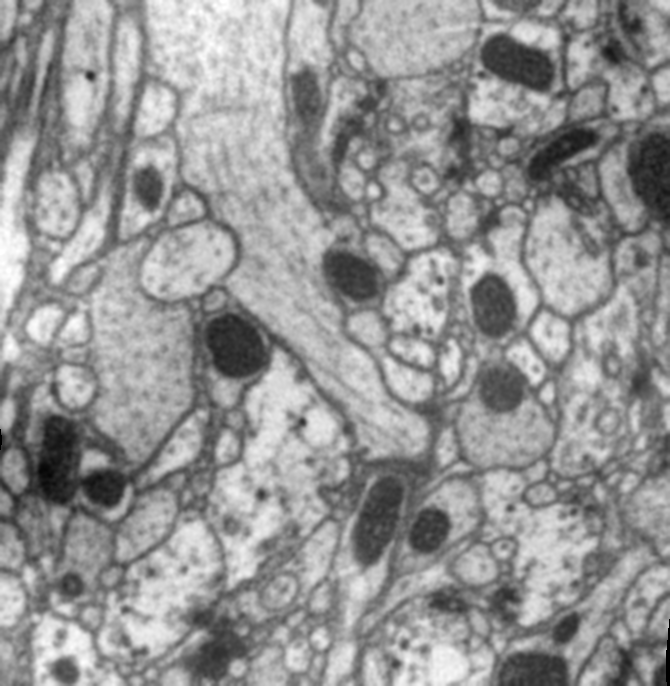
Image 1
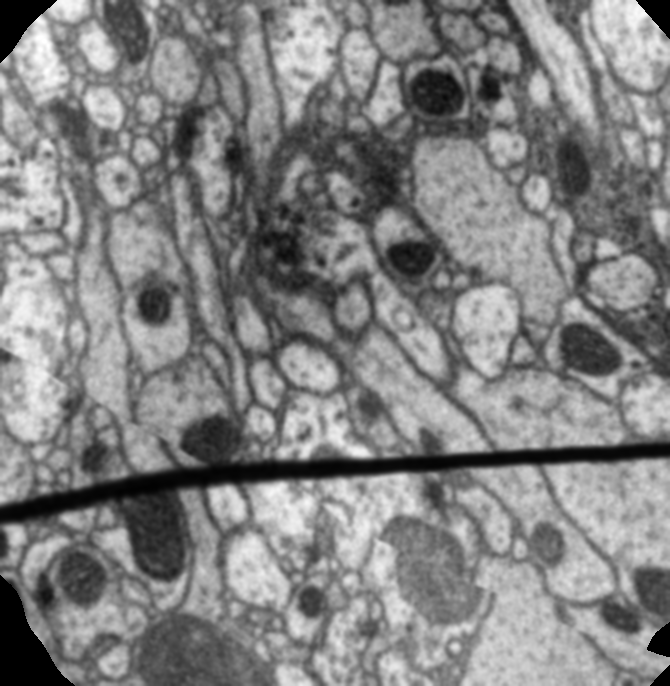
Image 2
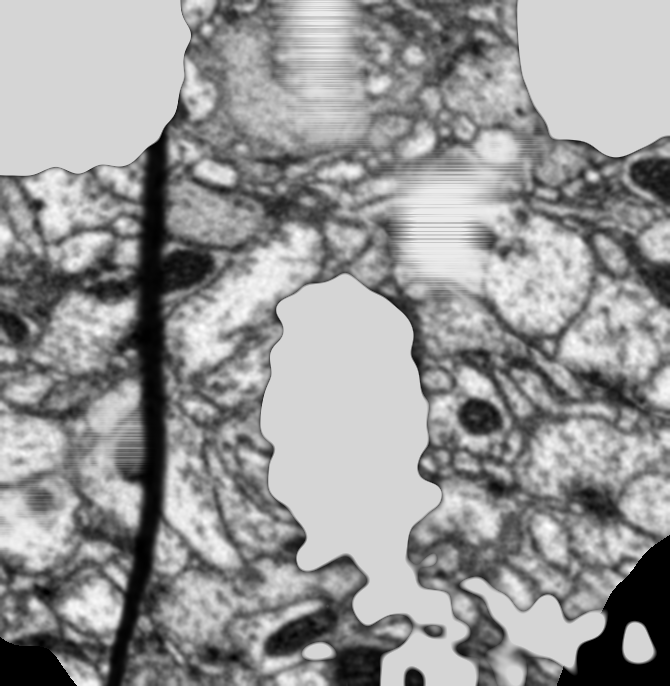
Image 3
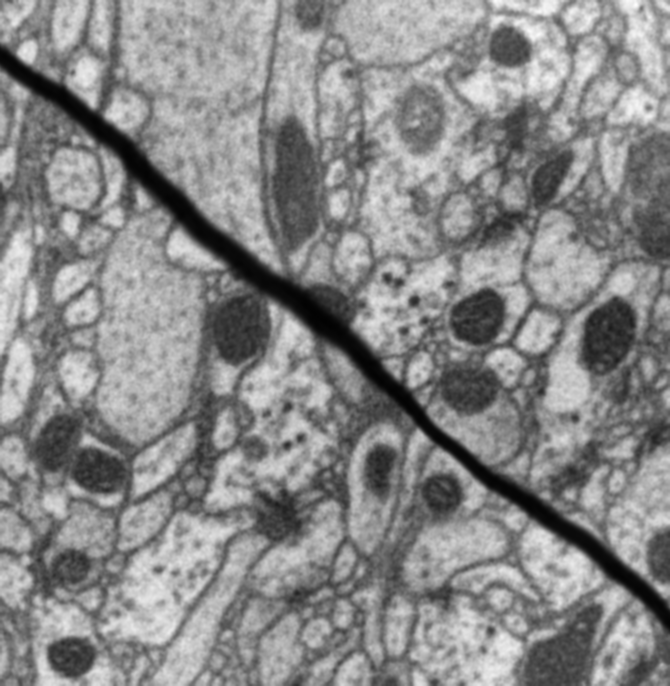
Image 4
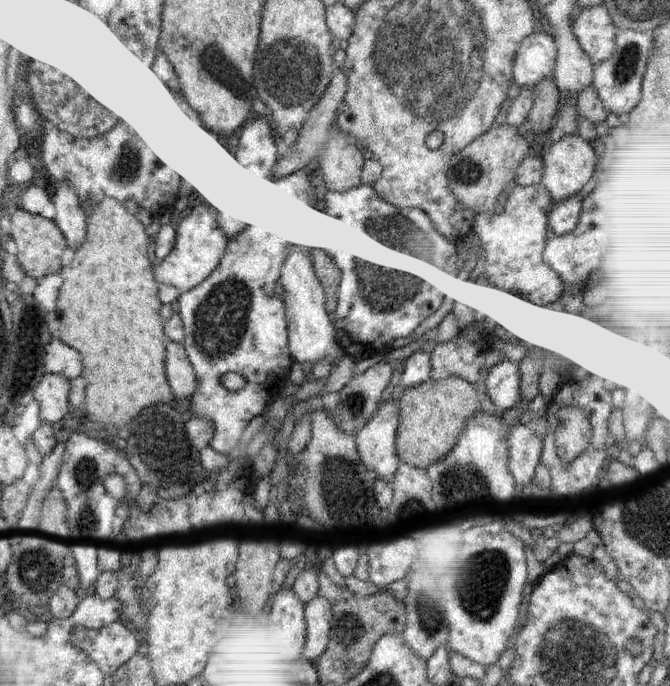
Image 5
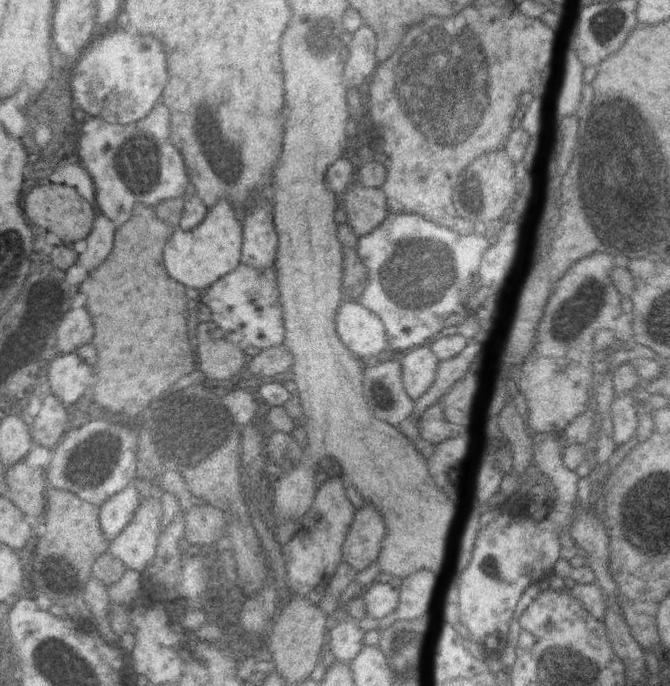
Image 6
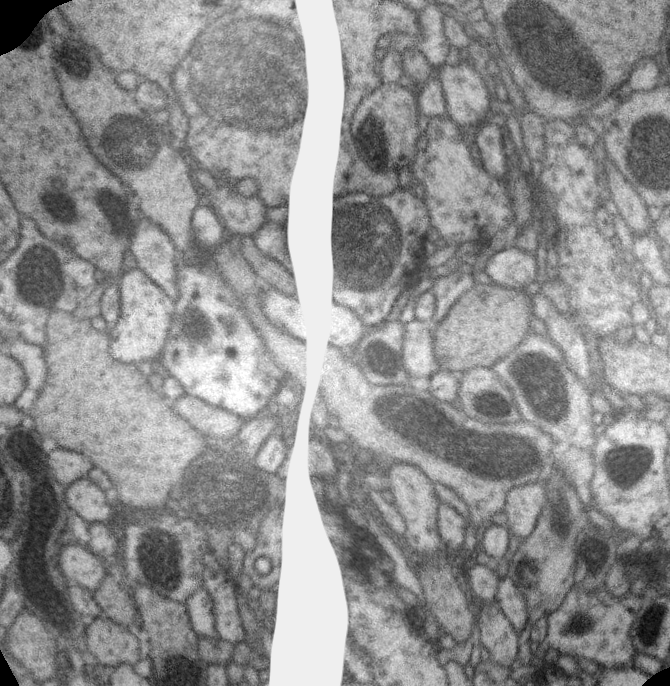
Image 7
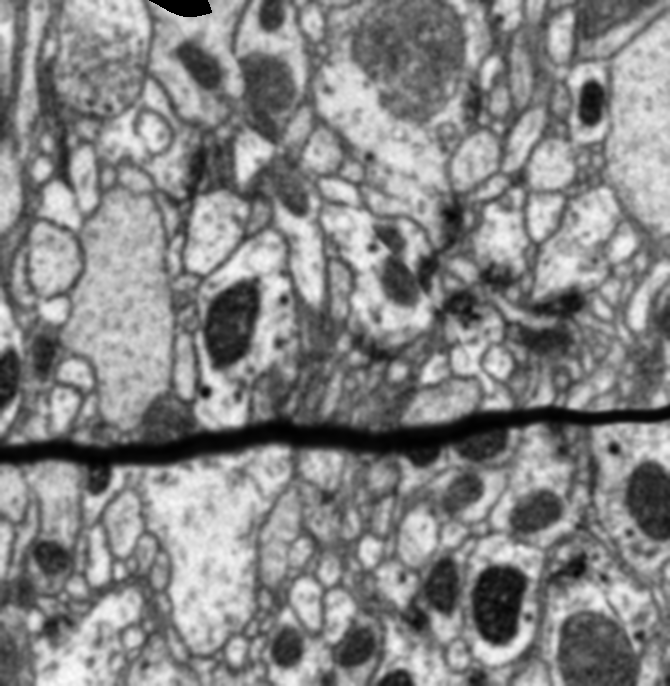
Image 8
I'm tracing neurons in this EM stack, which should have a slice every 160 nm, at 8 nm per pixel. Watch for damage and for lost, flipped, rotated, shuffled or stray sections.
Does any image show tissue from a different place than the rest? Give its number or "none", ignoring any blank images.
3

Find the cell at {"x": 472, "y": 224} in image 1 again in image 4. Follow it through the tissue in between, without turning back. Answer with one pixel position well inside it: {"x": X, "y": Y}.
{"x": 460, "y": 219}

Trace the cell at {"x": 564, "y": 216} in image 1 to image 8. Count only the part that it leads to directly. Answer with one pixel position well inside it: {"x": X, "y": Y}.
{"x": 552, "y": 168}

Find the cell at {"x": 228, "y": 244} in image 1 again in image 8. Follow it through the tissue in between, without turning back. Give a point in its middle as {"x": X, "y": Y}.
{"x": 218, "y": 220}

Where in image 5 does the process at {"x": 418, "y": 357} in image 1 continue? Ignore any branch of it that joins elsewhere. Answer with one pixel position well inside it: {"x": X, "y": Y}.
{"x": 377, "y": 444}

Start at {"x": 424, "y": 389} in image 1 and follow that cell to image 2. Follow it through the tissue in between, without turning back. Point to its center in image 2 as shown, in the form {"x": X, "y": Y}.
{"x": 303, "y": 364}

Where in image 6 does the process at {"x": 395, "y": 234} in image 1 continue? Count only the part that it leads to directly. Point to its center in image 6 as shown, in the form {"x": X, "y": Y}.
{"x": 451, "y": 88}

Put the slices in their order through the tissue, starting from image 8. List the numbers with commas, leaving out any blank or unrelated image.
8, 5, 7, 6, 2, 4, 1

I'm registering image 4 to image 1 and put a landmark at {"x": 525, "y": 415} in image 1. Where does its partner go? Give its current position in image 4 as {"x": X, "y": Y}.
{"x": 500, "y": 418}

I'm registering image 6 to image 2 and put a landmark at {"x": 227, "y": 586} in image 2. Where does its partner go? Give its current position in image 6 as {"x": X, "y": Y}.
{"x": 553, "y": 243}

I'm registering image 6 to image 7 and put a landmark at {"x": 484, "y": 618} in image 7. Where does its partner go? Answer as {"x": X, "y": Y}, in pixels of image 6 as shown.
{"x": 329, "y": 657}

